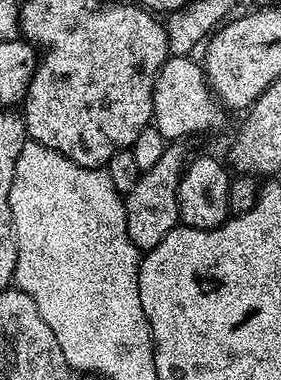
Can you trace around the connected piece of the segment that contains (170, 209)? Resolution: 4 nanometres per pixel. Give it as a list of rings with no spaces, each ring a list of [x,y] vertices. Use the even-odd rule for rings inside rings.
[[[181,143],[166,144],[159,161],[150,170],[142,172],[139,183],[135,183],[131,192],[124,194],[127,235],[137,249],[142,251],[153,249],[171,230],[177,228],[179,224],[177,188],[186,164],[187,156],[185,157],[185,149]]]

